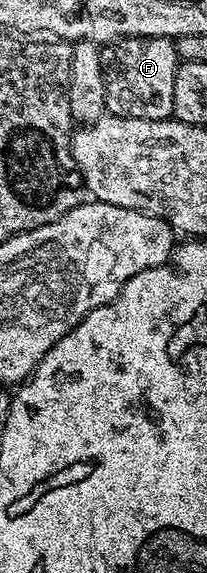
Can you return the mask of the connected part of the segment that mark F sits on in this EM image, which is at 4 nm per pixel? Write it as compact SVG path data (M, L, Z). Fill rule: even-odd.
M123 37L109 46L110 54L104 57L106 79L106 107L115 117L131 117L132 119L152 119L165 121L174 112L172 107L172 83L174 70L180 62L174 50L174 41L169 37Z

